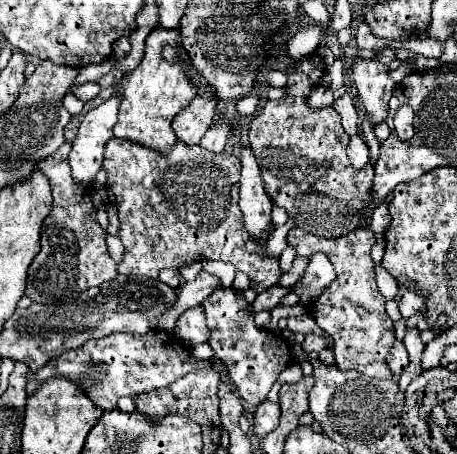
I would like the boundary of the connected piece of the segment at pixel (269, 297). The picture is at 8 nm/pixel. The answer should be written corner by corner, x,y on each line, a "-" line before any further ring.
271,286
269,290
265,290
265,292
261,292
261,294
257,294
257,298
255,298
255,302
251,304
253,306
253,314
257,314
257,312
261,312
261,310
271,310
273,306
277,306
279,302
281,302
281,298
285,296
285,294
289,294
291,292
291,288
285,288
285,286

